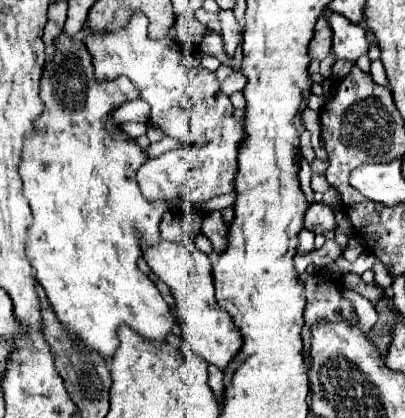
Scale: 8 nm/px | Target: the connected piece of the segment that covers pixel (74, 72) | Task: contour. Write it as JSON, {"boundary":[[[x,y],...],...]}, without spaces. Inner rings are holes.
{"boundary":[[[60,33],[54,39],[54,47],[54,55],[44,63],[40,79],[44,113],[36,119],[32,137],[24,139],[24,153],[18,169],[24,181],[24,195],[32,209],[26,255],[36,271],[34,277],[44,287],[58,319],[84,345],[96,349],[110,361],[118,347],[118,327],[122,323],[130,325],[150,341],[166,341],[166,335],[176,325],[176,317],[164,303],[160,291],[136,265],[138,257],[143,255],[140,239],[151,244],[159,243],[159,224],[170,207],[168,203],[152,203],[144,199],[136,181],[136,171],[146,163],[148,155],[112,121],[112,111],[116,111],[116,107],[138,97],[136,87],[124,77],[96,83],[92,57],[86,45],[68,33]]]}

